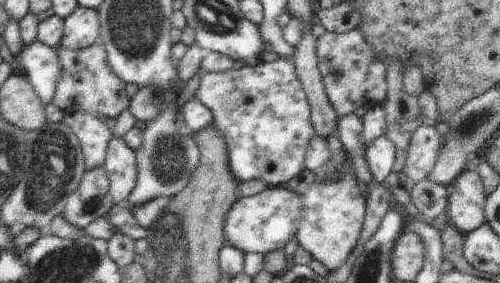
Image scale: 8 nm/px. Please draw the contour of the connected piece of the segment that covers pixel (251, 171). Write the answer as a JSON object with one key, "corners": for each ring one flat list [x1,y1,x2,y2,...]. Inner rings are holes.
{"corners":[[278,58,273,62,262,62,250,67,245,65,238,71,209,72,202,76,195,98,213,113,214,123,225,133,229,151,229,169,239,184,261,178,268,185,284,187,293,177,305,170,305,154,312,137,316,134,311,123,311,107,305,89,291,59]]}

